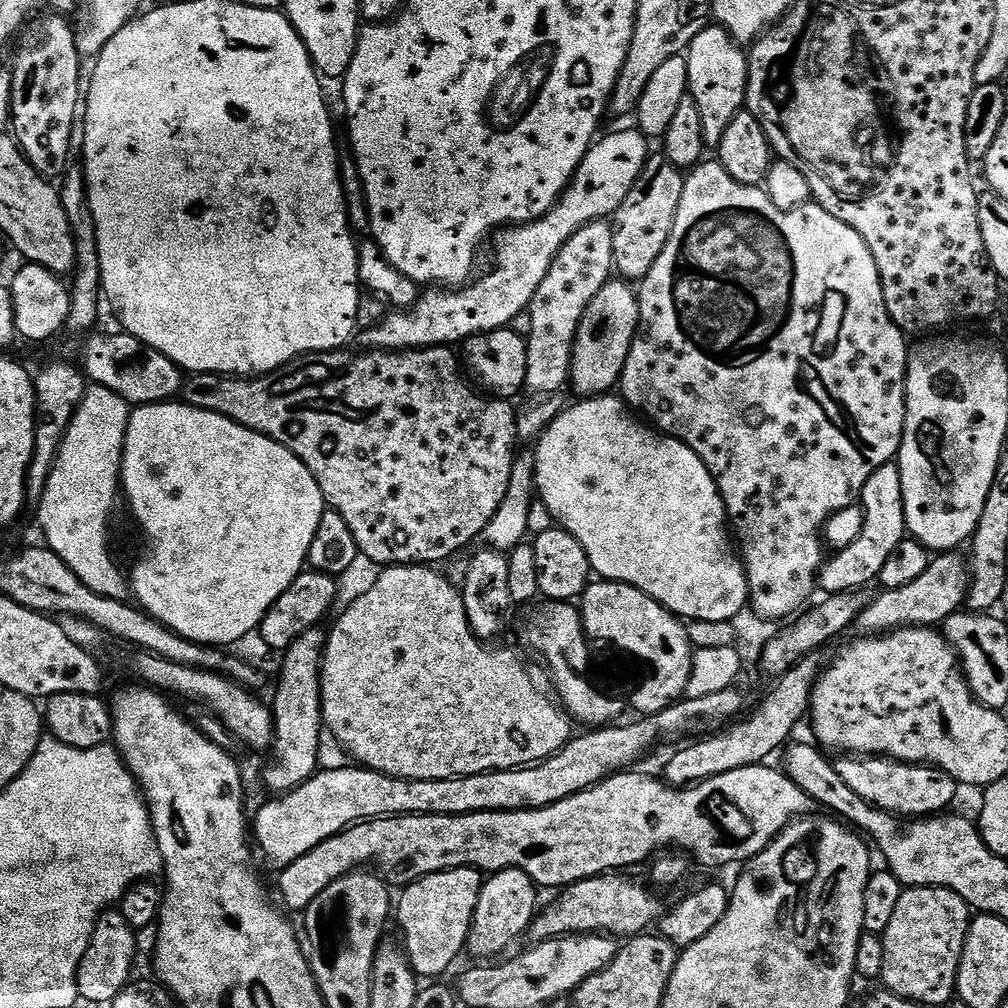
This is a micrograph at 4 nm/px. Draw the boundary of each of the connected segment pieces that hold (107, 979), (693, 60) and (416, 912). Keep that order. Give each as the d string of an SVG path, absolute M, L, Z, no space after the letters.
M109 910L96 922L96 929L92 935L90 946L80 963L76 975L80 1000L89 1000L92 1004L111 1005L118 994L129 987L132 967L136 964L137 933L128 925L126 918L119 911Z
M703 28L690 42L688 51L688 91L702 114L702 134L708 146L719 145L726 126L742 111L748 94L748 56L745 49L732 39L725 28Z
M455 868L424 876L399 893L394 920L404 931L402 947L408 953L417 977L440 978L444 971L465 951L471 924L478 906L481 873L474 868Z

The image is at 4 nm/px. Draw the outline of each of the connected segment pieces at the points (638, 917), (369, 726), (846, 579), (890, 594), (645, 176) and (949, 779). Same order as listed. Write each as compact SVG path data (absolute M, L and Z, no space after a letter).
M628 874L595 876L570 885L548 909L537 911L526 931L529 945L541 944L547 940L558 940L561 936L581 934L607 934L613 938L631 938L647 933L666 911L647 883L639 884Z
M419 562L385 567L381 571L384 573L337 618L332 632L330 628L324 646L324 668L320 671L322 710L327 731L331 735L332 732L336 735L337 742L356 759L353 761L357 765L373 768L376 772L403 780L445 780L483 772L501 772L507 768L526 768L529 764L549 760L572 739L574 735L572 717L551 695L548 697L536 685L531 670L524 665L523 658L514 649L489 646L474 635L466 614L461 589L457 585L455 588L442 573L436 571L440 570Z
M899 463L883 464L866 482L862 493L864 529L860 539L850 548L841 548L833 558L825 559L818 573L821 593L855 592L867 589L868 583L879 581L880 571L890 554L906 539L904 526L904 499Z
M955 551L937 555L906 586L885 588L880 597L869 599L866 610L856 619L855 627L864 634L883 634L894 632L898 628L931 628L943 625L946 618L961 611L966 600L966 560Z
M649 155L638 182L634 182L634 190L626 194L626 202L622 202L614 217L614 268L623 279L643 281L650 274L654 262L658 262L658 254L662 254L674 230L674 218L682 202L685 179L685 173L674 166L668 156Z
M861 756L837 759L835 766L842 782L846 782L846 786L850 786L854 794L859 794L862 798L866 798L866 802L891 812L897 818L927 818L944 814L951 809L948 807L956 800L956 791L958 791L956 780L941 768L933 768L927 764L903 764L901 760L889 760L883 756Z

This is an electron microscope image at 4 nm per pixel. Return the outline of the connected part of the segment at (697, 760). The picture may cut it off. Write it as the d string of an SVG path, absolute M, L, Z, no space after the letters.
M815 655L804 656L786 675L779 677L773 683L776 685L769 690L768 697L757 706L752 720L741 719L719 731L722 733L718 736L710 736L706 740L697 739L692 742L697 744L674 753L664 768L663 779L673 788L687 788L714 778L718 774L730 774L730 770L742 770L746 766L771 761L771 756L776 751L777 755L793 739L792 731L803 720L805 723L809 715L812 691L816 688L816 681L821 674L821 669L816 668L816 659Z

